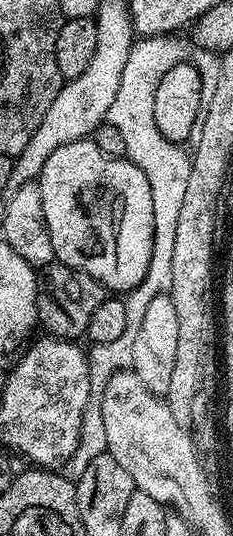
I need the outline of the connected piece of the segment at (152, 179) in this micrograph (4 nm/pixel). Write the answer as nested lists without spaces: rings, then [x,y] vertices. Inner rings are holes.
[[[164,35],[162,37],[144,37],[136,40],[129,51],[128,62],[121,73],[121,83],[114,96],[113,105],[109,107],[106,122],[117,127],[121,131],[122,138],[125,139],[127,148],[126,160],[132,161],[141,171],[145,171],[145,179],[149,179],[149,191],[153,191],[153,255],[149,259],[149,271],[145,271],[145,279],[137,288],[126,294],[124,305],[126,314],[125,331],[119,338],[111,343],[95,345],[93,351],[87,359],[87,366],[91,372],[92,382],[103,383],[110,378],[111,374],[120,372],[121,367],[126,366],[131,359],[131,348],[137,339],[137,327],[141,327],[141,321],[145,317],[149,303],[156,299],[159,294],[170,294],[170,283],[172,282],[172,258],[173,245],[176,242],[177,222],[180,221],[181,206],[184,205],[186,181],[189,179],[191,171],[192,154],[186,153],[183,145],[175,145],[169,139],[157,131],[157,122],[153,120],[153,95],[157,95],[157,83],[161,83],[161,75],[169,71],[172,67],[190,62],[191,49],[193,45],[190,40],[182,41],[179,35]]]

